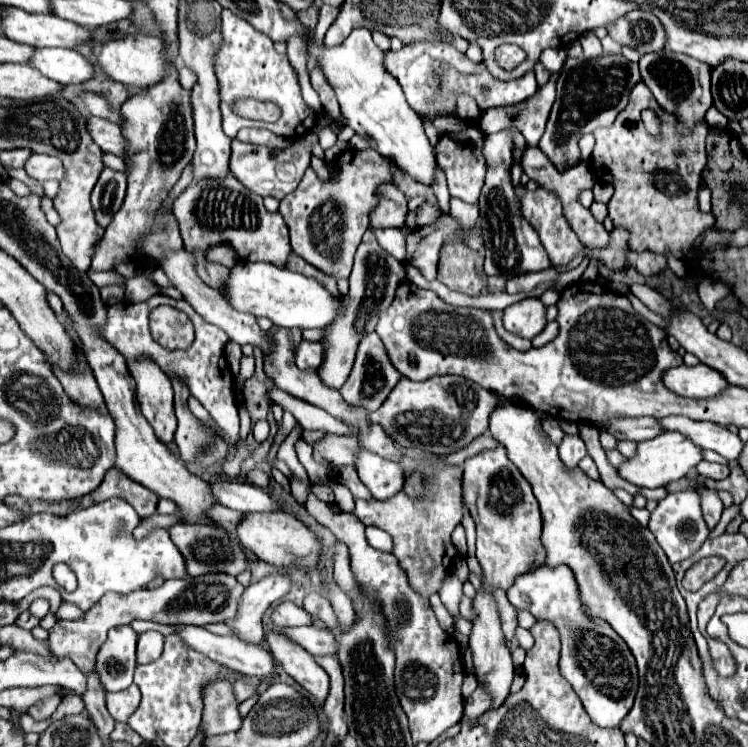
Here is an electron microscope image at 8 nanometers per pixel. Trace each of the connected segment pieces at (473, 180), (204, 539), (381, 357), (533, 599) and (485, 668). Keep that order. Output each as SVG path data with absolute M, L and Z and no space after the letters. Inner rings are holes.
M466 126L460 132L444 134L436 144L436 162L446 172L450 196L456 196L464 202L478 202L482 184L484 184L484 158L482 158L482 134L474 126Z
M174 524L168 532L170 532L172 542L176 544L176 548L186 560L188 576L204 576L212 572L224 572L230 576L238 576L250 570L250 558L246 556L240 542L228 532L222 532L206 524Z
M376 332L365 334L358 346L358 354L356 354L356 362L354 368L346 380L346 384L340 388L340 394L344 398L344 402L348 402L354 408L362 408L366 412L374 412L376 408L380 408L380 404L388 398L388 394L392 392L392 388L396 386L396 382L402 376L394 370L394 366L390 364L382 341Z
M568 566L534 568L532 572L516 576L508 594L510 594L510 604L516 610L526 610L536 620L550 620L558 628L562 638L562 656L560 656L562 676L572 684L586 712L598 726L602 728L618 726L634 704L638 688L636 660L628 650L626 642L608 624L596 624L584 612L578 600L578 590L572 570Z
M480 590L476 592L474 600L472 600L472 608L474 608L474 618L472 622L472 632L470 632L470 650L474 654L474 664L478 670L478 680L486 684L486 688L490 690L494 704L492 708L498 708L508 692L510 692L510 684L512 684L512 676L514 676L514 666L512 666L512 658L510 658L510 650L506 646L506 636L502 632L502 624L500 624L500 612L498 612L498 604L494 594L480 594Z

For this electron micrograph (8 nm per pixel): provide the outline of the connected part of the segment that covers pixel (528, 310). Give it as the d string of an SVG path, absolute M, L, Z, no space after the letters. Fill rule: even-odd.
M524 298L504 310L504 328L516 336L532 340L546 326L546 308L538 298Z

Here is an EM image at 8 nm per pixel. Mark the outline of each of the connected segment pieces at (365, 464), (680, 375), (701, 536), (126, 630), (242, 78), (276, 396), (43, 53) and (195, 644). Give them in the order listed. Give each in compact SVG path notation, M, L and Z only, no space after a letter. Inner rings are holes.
M368 450L360 454L356 470L376 500L388 500L404 486L404 468L400 468L398 462L384 460Z
M706 364L676 366L664 372L662 382L674 394L686 398L710 398L728 386L724 376Z
M694 490L674 492L674 494L668 494L664 500L660 500L656 510L650 516L648 528L672 564L692 556L704 544L704 540L708 538L708 532L710 532L702 518L702 512L700 512L700 498Z
M118 626L108 632L108 640L102 644L96 658L96 672L100 674L102 686L108 692L126 690L132 684L132 674L136 668L136 640L138 640L138 634L130 626Z
M222 10L222 42L214 54L214 70L220 84L220 110L222 110L222 128L226 136L236 136L236 132L244 126L258 126L266 128L278 136L304 136L316 124L316 114L304 104L300 96L300 86L294 68L290 66L288 58L274 50L274 42L264 36L262 32L254 30L246 20L234 16L228 10ZM238 98L256 98L262 102L276 102L282 110L278 122L254 122L238 118L232 112L232 102Z
M270 392L270 398L276 404L280 404L282 408L290 410L294 414L294 418L298 420L298 424L306 430L326 430L330 434L358 434L358 428L352 428L350 424L344 424L342 420L336 420L328 412L324 412L300 398L294 398L286 392Z
M36 48L30 64L60 84L80 84L92 76L90 62L70 48Z
M176 624L174 634L196 652L216 660L218 664L226 664L234 672L256 678L264 678L272 672L272 656L256 644L246 644L232 636L216 636L202 626L190 624Z

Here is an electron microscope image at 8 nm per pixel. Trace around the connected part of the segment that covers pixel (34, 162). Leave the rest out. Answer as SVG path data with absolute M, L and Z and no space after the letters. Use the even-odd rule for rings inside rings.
M32 154L24 166L30 178L38 182L46 180L62 180L64 178L64 164L60 164L58 158L48 156L48 154Z

